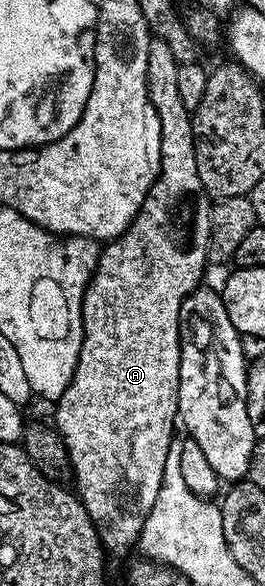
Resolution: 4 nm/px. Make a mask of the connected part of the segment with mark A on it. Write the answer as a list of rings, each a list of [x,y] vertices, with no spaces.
[[[153,38],[149,41],[147,50],[147,90],[149,91],[149,102],[155,113],[155,120],[161,123],[161,152],[159,148],[159,171],[156,173],[153,184],[149,187],[149,193],[145,199],[145,205],[137,211],[137,216],[129,224],[123,235],[116,240],[110,240],[102,247],[101,257],[97,263],[97,269],[89,278],[89,285],[85,288],[85,297],[81,303],[81,321],[83,322],[83,342],[77,355],[75,374],[63,390],[63,394],[55,402],[57,408],[57,421],[55,427],[61,433],[63,442],[67,446],[67,454],[71,458],[73,467],[73,480],[76,495],[81,505],[87,510],[87,514],[97,525],[97,533],[101,539],[101,545],[106,553],[125,552],[129,547],[136,545],[141,539],[141,531],[151,514],[151,506],[155,506],[155,498],[159,498],[159,490],[163,482],[163,470],[167,466],[167,454],[169,448],[175,442],[173,436],[173,424],[178,423],[177,395],[179,394],[179,362],[181,361],[181,307],[187,297],[202,283],[201,275],[207,269],[207,258],[209,250],[209,217],[211,200],[205,195],[205,188],[199,182],[199,170],[195,162],[195,142],[193,141],[193,117],[191,110],[183,106],[183,98],[179,98],[179,64],[175,54],[167,46],[167,42]]]

